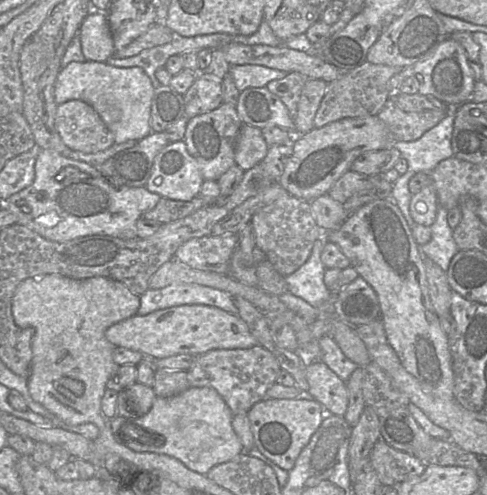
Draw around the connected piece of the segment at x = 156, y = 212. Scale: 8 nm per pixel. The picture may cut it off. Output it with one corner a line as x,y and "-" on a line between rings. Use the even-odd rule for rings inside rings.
200,195
190,201
171,200
161,197
157,205
152,210
145,212
142,218
166,224
182,219
209,205
211,204

